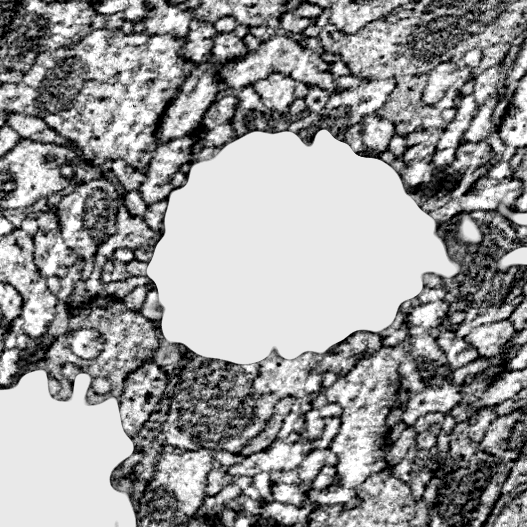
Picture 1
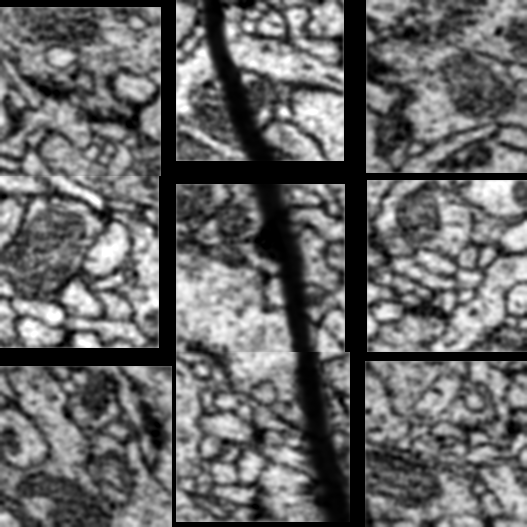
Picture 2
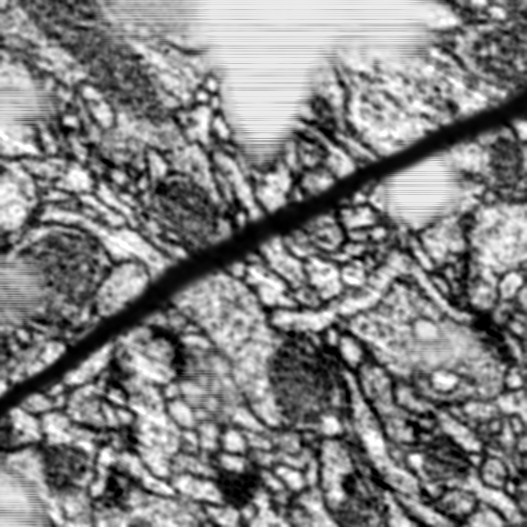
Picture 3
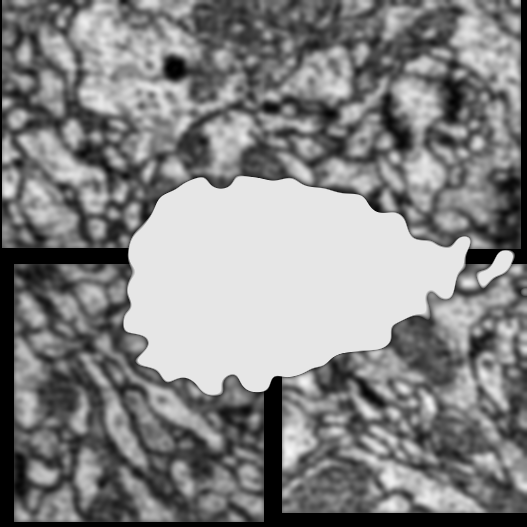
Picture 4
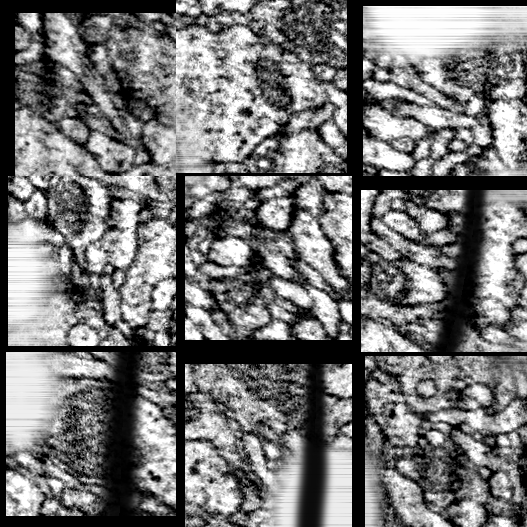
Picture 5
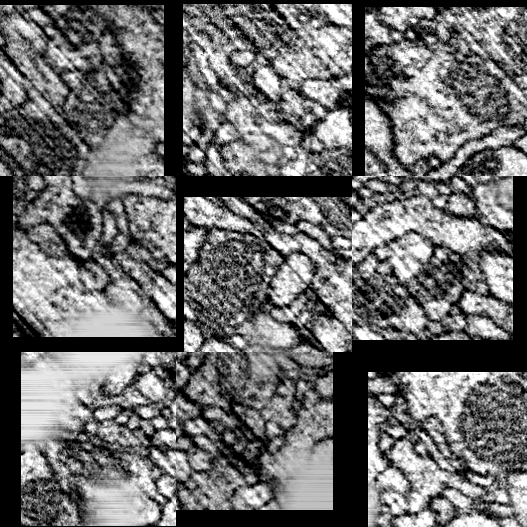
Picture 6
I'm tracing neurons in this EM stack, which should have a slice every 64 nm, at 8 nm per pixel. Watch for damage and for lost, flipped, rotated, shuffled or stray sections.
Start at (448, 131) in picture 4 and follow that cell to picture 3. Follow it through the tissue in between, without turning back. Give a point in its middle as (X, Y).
(191, 392)

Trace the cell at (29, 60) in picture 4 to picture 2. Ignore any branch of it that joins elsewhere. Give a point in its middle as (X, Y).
(272, 24)

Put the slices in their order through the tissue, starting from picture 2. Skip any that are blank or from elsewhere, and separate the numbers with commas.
2, 6, 1, 5, 3, 4

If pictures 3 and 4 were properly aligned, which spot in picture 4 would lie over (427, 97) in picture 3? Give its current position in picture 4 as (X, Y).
(153, 62)

